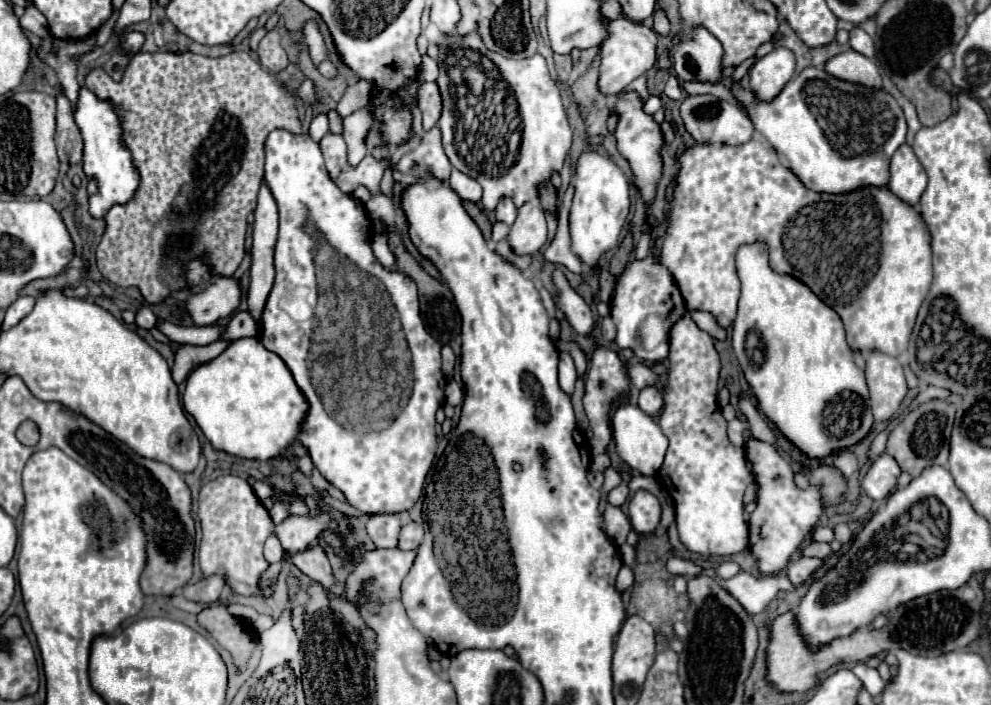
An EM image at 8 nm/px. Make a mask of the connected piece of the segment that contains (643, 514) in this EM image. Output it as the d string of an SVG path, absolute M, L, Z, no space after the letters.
M637 491L629 501L627 513L637 533L649 533L659 525L661 505L659 499L649 491Z

